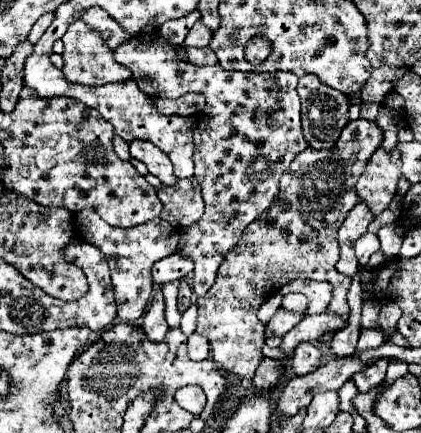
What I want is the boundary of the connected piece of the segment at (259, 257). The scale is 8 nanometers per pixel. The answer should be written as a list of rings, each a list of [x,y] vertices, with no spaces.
[[[356,119],[344,127],[334,149],[306,149],[298,153],[280,179],[280,191],[274,203],[244,229],[238,245],[226,255],[216,283],[196,301],[196,331],[210,341],[212,359],[226,371],[248,379],[254,377],[264,345],[264,323],[256,317],[258,307],[288,281],[328,281],[333,293],[327,310],[337,315],[348,313],[346,293],[350,279],[334,267],[340,257],[336,233],[348,211],[358,203],[358,177],[380,143],[382,129],[374,121]]]

